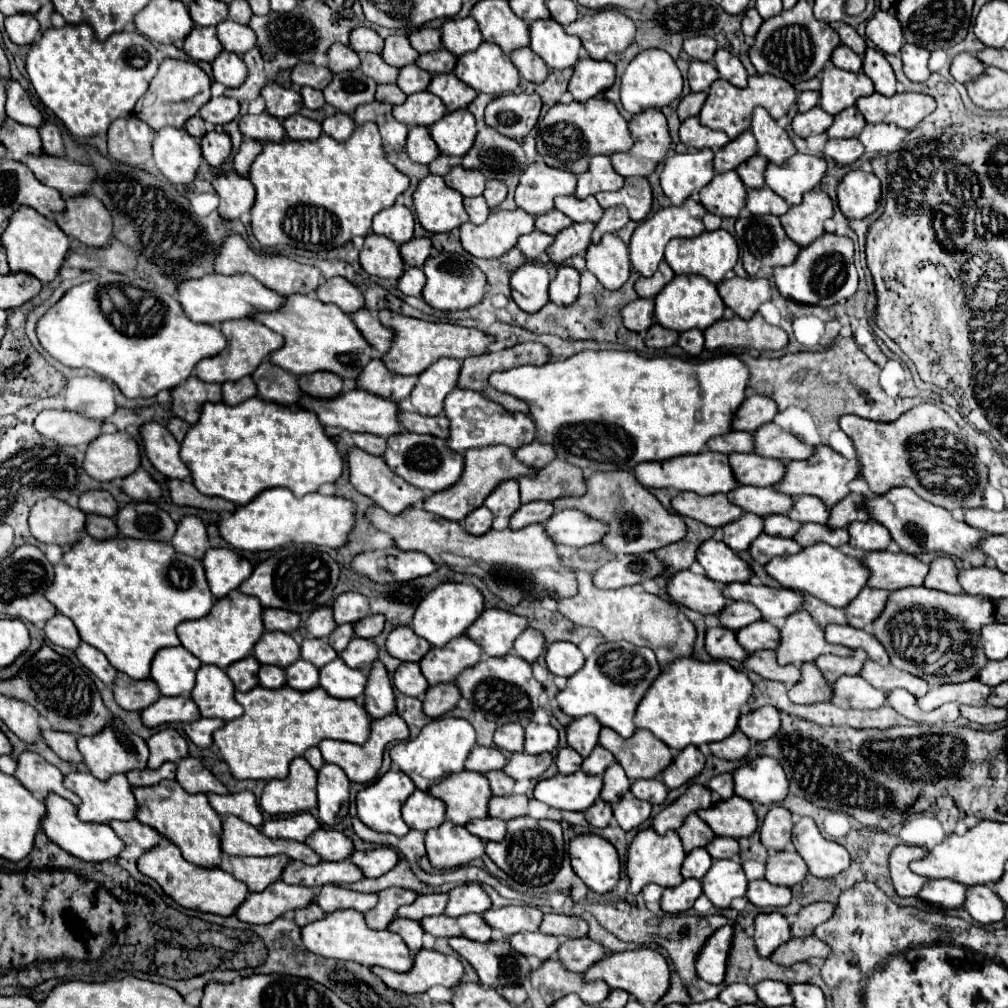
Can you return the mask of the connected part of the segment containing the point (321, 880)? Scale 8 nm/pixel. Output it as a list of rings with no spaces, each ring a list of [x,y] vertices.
[[[292,860],[284,870],[282,880],[286,884],[300,884],[300,886],[326,886],[326,884],[350,884],[362,880],[362,870],[352,864],[350,860],[342,862],[320,862],[316,866],[300,864]]]

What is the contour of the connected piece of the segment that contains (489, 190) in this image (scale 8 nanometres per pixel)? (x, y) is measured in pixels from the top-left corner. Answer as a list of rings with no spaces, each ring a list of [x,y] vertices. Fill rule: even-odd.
[[[488,180],[486,182],[486,190],[484,190],[484,198],[488,202],[490,208],[496,208],[504,202],[506,198],[506,186],[500,180]]]

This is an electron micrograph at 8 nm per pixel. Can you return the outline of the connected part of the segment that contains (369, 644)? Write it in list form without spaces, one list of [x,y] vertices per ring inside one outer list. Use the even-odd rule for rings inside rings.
[[[352,638],[348,648],[344,652],[338,654],[346,666],[362,670],[364,674],[370,672],[372,662],[378,658],[378,646],[372,640],[364,640],[364,638]]]

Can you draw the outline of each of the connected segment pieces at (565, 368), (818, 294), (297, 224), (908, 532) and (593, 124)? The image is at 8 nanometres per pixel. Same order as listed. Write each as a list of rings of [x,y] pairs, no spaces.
[[[598,350],[598,352],[580,352],[568,360],[552,360],[544,366],[518,366],[518,368],[512,368],[508,372],[496,372],[490,376],[490,384],[492,388],[500,390],[500,392],[506,392],[506,394],[512,394],[520,400],[524,400],[528,406],[530,406],[530,416],[532,420],[536,422],[536,428],[540,430],[542,436],[538,436],[540,442],[546,442],[546,444],[552,444],[556,448],[558,454],[566,456],[566,460],[578,468],[596,468],[596,470],[628,470],[628,468],[634,468],[636,464],[640,462],[652,462],[652,460],[668,460],[668,458],[674,458],[674,456],[682,456],[682,454],[698,454],[706,448],[706,442],[714,436],[722,436],[722,434],[728,434],[732,430],[732,420],[734,420],[734,414],[736,410],[740,408],[740,404],[744,402],[746,398],[746,390],[748,390],[748,366],[736,358],[736,356],[718,356],[718,358],[712,358],[712,360],[706,360],[706,362],[700,362],[700,360],[690,361],[681,358],[672,358],[672,356],[666,356],[666,358],[644,358],[632,350],[628,352],[618,352],[618,350]]]
[[[822,234],[810,246],[800,248],[800,254],[794,264],[774,268],[774,282],[784,298],[802,304],[834,306],[836,302],[850,298],[858,288],[852,240],[848,236]]]
[[[374,124],[358,126],[346,142],[336,142],[326,134],[312,142],[268,142],[250,166],[250,182],[256,188],[256,202],[250,210],[250,228],[260,246],[288,244],[310,252],[340,248],[354,236],[366,236],[372,226],[372,216],[392,206],[396,196],[410,184],[408,176],[398,172],[386,160],[382,140]]]
[[[892,488],[884,496],[866,498],[866,506],[868,506],[870,516],[888,528],[888,532],[892,534],[892,540],[906,554],[920,556],[922,552],[940,552],[944,556],[956,556],[964,562],[970,562],[972,566],[986,564],[986,554],[978,548],[978,544],[984,540],[984,532],[980,532],[964,522],[954,520],[946,508],[940,508],[940,506],[920,498],[910,488]]]
[[[592,98],[588,102],[570,102],[570,104],[554,104],[544,120],[538,124],[536,134],[536,150],[548,166],[564,168],[568,172],[580,174],[588,168],[588,160],[598,154],[612,156],[616,152],[624,152],[632,146],[632,136],[628,130],[628,122],[620,116],[614,102],[606,98]]]

